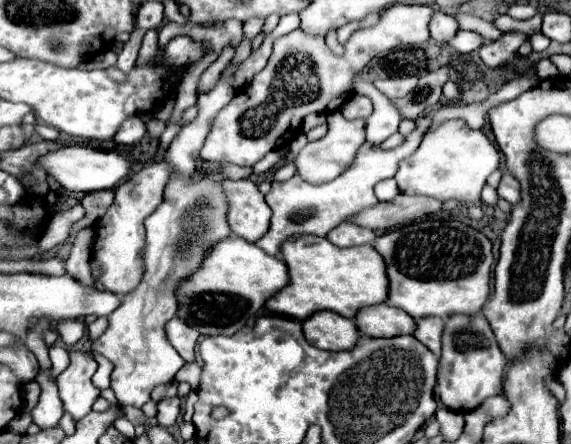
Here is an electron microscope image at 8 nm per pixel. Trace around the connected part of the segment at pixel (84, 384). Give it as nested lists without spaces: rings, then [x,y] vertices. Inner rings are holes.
[[[70,352],[70,366],[56,378],[64,412],[68,412],[74,422],[82,420],[92,410],[94,400],[100,396],[100,390],[94,388],[90,380],[96,368],[98,364],[92,356]]]

